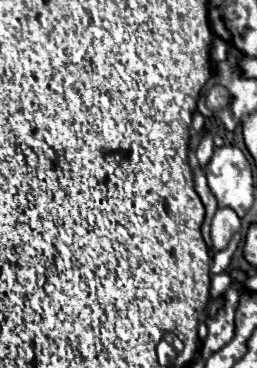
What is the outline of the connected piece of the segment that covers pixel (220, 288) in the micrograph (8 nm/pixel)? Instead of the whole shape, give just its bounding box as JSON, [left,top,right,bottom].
[210,273,233,299]

